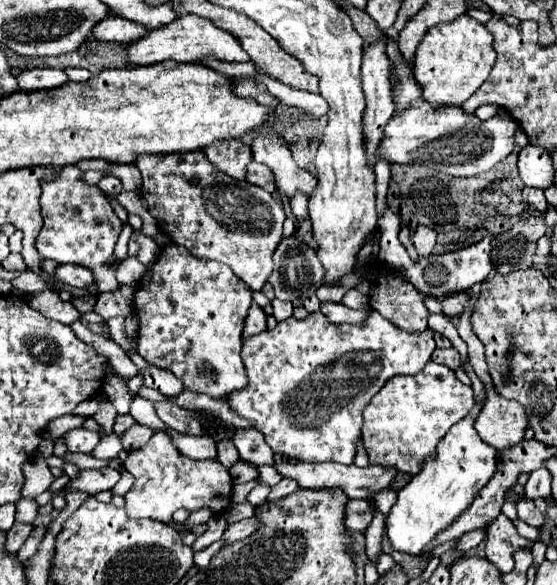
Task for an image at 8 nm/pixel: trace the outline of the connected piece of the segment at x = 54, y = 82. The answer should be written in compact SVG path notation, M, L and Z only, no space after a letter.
M29 69L23 71L21 75L17 75L19 79L19 87L23 91L41 91L41 89L55 89L61 87L69 81L67 73L63 69Z

